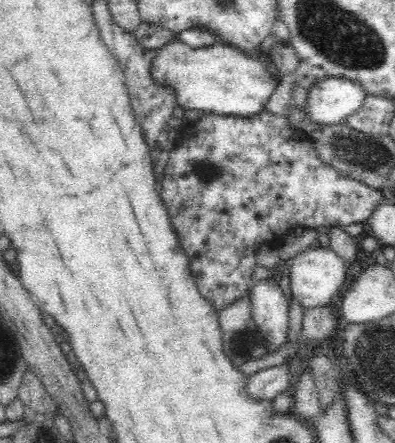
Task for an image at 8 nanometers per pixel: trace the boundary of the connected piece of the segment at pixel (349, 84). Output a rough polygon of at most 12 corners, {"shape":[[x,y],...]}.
{"shape":[[325,78],[307,88],[304,112],[336,124],[366,95],[353,80]]}

